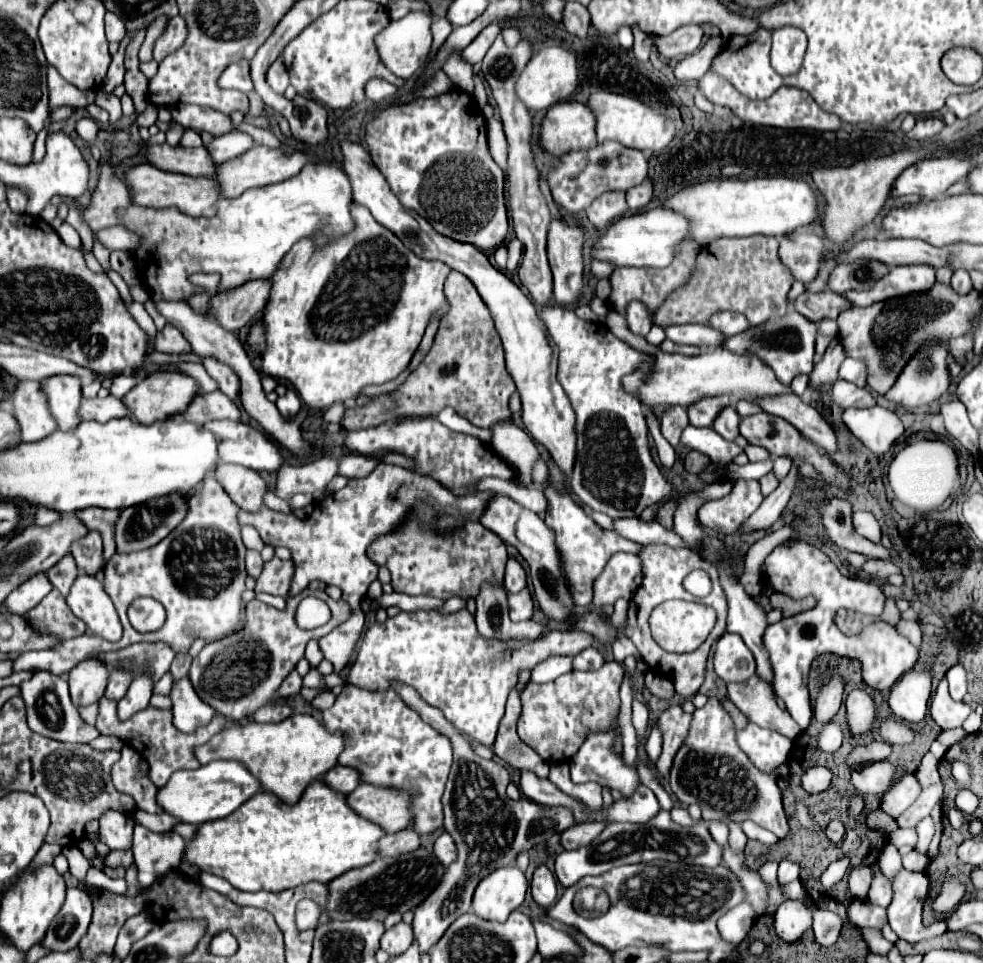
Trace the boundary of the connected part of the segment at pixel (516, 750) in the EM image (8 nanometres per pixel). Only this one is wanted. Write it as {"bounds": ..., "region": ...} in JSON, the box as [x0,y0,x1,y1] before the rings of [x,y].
{"bounds":[493,689,549,777],"region":[[[513,689],[509,699],[507,699],[505,717],[503,717],[503,721],[499,725],[499,731],[497,731],[493,753],[495,753],[495,757],[499,757],[501,761],[509,763],[515,769],[531,769],[537,777],[547,777],[547,773],[549,773],[547,761],[543,761],[517,735],[515,725],[517,725],[519,713],[521,713],[521,701],[519,701],[519,693]]]}

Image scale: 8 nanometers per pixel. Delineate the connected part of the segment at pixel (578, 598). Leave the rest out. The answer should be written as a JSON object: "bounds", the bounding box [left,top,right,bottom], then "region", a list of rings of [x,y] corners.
{"bounds":[543,483,639,609],"region":[[[547,483],[543,487],[543,493],[547,497],[547,515],[545,515],[545,523],[555,529],[555,535],[559,539],[559,553],[563,553],[563,569],[567,569],[567,579],[571,581],[571,589],[575,593],[575,603],[583,609],[591,607],[591,599],[593,599],[593,583],[595,579],[603,573],[605,563],[609,561],[609,557],[613,553],[625,551],[625,553],[637,553],[639,545],[635,545],[633,541],[627,541],[623,537],[615,537],[615,533],[601,529],[585,511],[581,505],[577,505],[573,501],[573,497],[569,495],[569,487],[567,485],[555,485],[555,483]]]}

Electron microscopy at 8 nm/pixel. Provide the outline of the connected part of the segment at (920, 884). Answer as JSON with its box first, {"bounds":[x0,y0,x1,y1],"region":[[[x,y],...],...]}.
{"bounds":[887,869,947,941],"region":[[[901,869],[897,879],[893,881],[895,897],[887,907],[889,925],[901,939],[907,941],[921,941],[943,935],[947,931],[947,924],[937,921],[925,927],[921,923],[921,909],[927,897],[927,875],[925,873],[911,873]]]}

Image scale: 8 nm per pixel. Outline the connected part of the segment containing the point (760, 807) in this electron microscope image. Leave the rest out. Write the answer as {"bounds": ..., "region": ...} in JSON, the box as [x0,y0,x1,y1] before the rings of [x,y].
{"bounds":[669,697,789,839],"region":[[[711,697],[703,709],[695,709],[691,729],[673,759],[669,781],[681,803],[697,803],[701,807],[705,821],[717,819],[741,823],[751,819],[779,839],[789,831],[777,781],[759,773],[749,757],[735,745],[735,725],[717,697]]]}

